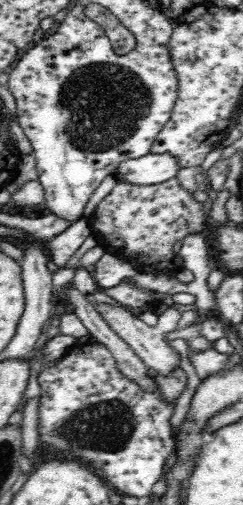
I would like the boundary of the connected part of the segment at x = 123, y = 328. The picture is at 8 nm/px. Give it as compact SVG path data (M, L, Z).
M96 301L93 307L94 310L102 316L104 322L112 328L112 331L136 352L136 355L144 361L148 368L152 368L160 372L160 374L167 374L171 372L174 366L179 366L178 353L176 349L164 342L164 335L177 329L178 323L183 319L183 312L180 311L180 309L176 309L176 307L173 306L167 308L158 316L157 325L151 327L135 317L131 312L127 311L127 309L117 307L116 305L112 305L112 303Z

